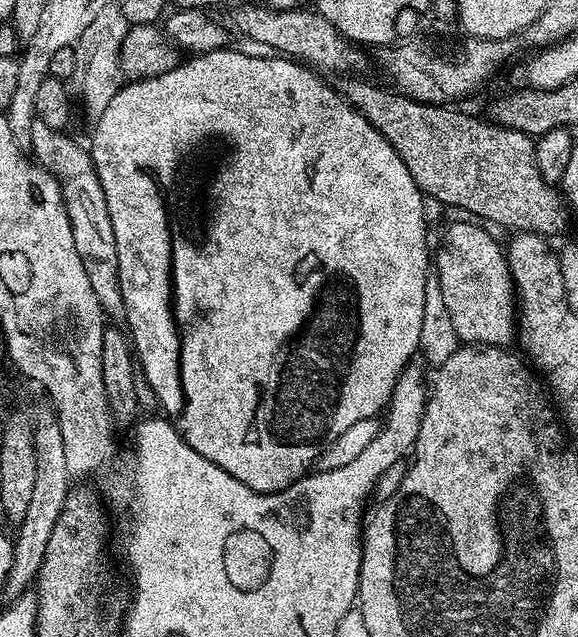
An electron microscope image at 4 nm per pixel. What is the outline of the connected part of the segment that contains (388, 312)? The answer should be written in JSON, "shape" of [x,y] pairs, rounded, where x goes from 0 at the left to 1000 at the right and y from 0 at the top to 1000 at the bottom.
{"shape":[[[382,75],[367,78],[360,85],[341,85],[327,89],[327,97],[313,104],[285,108],[284,115],[265,122],[249,122],[244,129],[221,129],[209,135],[204,151],[190,157],[183,176],[164,187],[166,206],[159,210],[156,240],[161,261],[166,265],[170,283],[183,308],[183,325],[189,328],[190,350],[196,352],[197,381],[204,399],[204,440],[208,441],[211,471],[218,477],[220,523],[225,526],[227,542],[232,545],[232,562],[239,570],[240,586],[260,603],[270,619],[275,642],[299,664],[311,683],[324,691],[329,703],[356,722],[377,728],[384,741],[398,741],[405,754],[426,760],[448,776],[479,776],[498,763],[507,763],[517,750],[528,749],[548,730],[554,711],[561,708],[606,666],[619,659],[649,656],[678,630],[678,611],[692,595],[692,587],[723,556],[727,529],[730,527],[732,477],[735,476],[737,436],[744,422],[744,386],[740,392],[740,361],[734,356],[735,306],[718,279],[709,276],[702,257],[682,239],[682,232],[631,188],[607,163],[595,159],[573,133],[567,135],[552,122],[552,115],[542,113],[531,102],[497,88],[472,88],[467,91],[441,91],[426,88],[413,75]]]}

